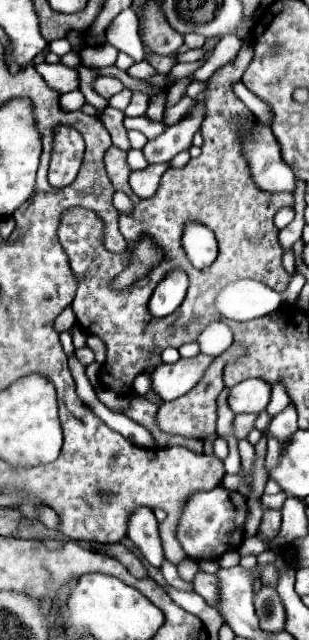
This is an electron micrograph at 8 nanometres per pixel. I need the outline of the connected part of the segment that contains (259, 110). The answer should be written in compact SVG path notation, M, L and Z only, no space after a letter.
M242 82L234 84L234 94L248 106L248 110L254 114L254 118L260 124L264 124L264 126L272 124L272 110L270 110L270 106L264 100L260 100L258 96L254 96L248 88L244 88Z

